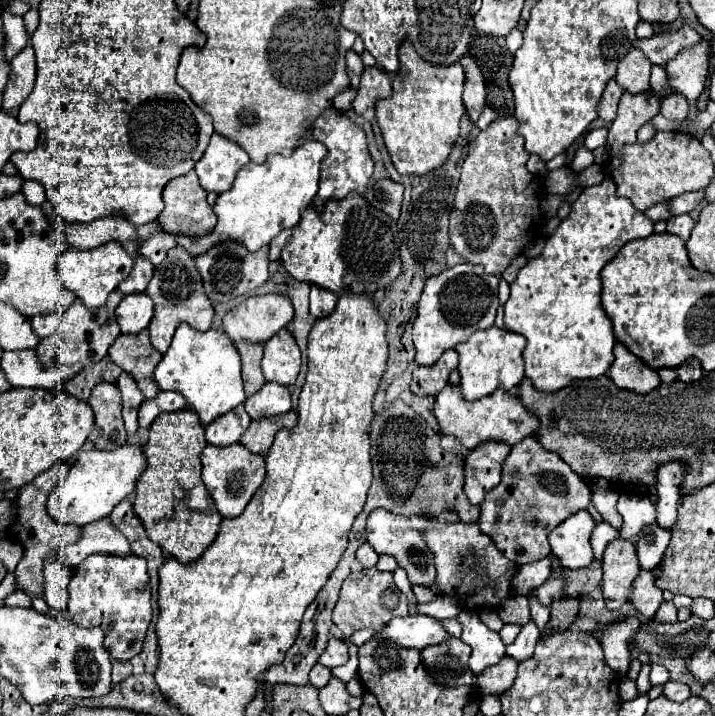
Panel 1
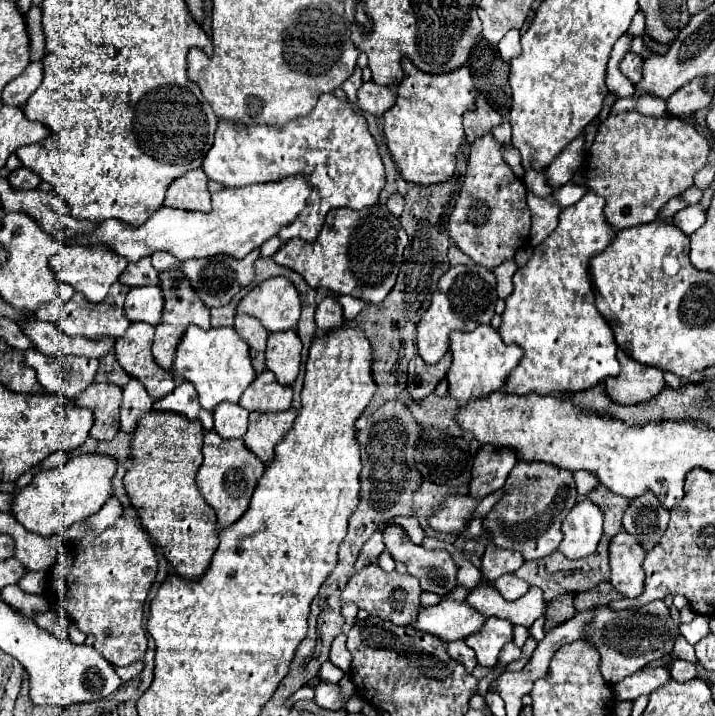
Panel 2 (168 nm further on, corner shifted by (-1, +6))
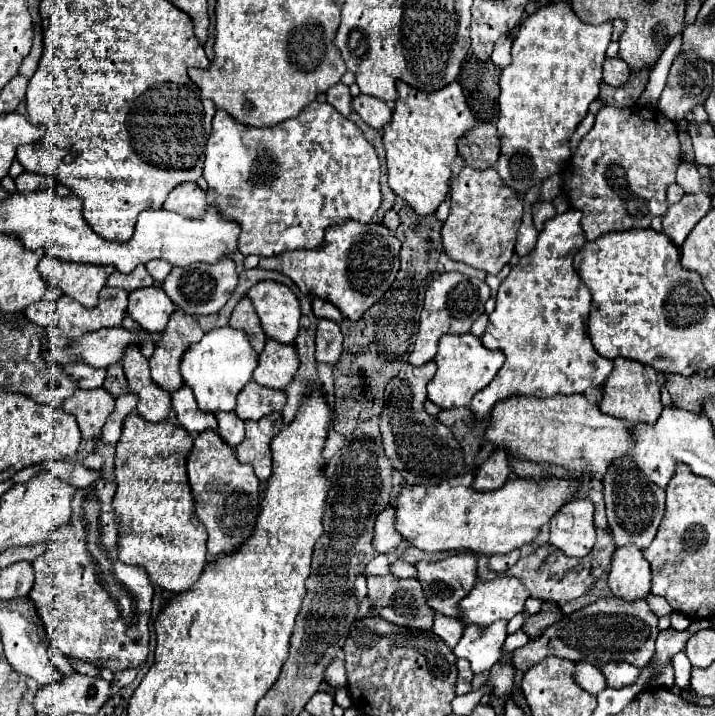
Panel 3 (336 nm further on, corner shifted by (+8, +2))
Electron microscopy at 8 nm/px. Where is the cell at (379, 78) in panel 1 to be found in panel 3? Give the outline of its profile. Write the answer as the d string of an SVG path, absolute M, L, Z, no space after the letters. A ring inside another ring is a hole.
M372 95L354 97L352 107L364 119L364 123L374 129L382 129L386 123L392 121L392 107L386 101L374 99Z

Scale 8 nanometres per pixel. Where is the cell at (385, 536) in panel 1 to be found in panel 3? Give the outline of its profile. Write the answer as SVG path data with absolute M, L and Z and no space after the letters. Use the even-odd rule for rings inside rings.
M460 553L460 555L452 555L452 557L446 557L444 561L434 561L434 563L420 561L416 563L416 569L418 569L418 579L424 587L424 593L428 597L428 605L432 605L432 609L436 609L438 613L446 617L460 619L458 605L470 593L472 585L476 583L476 569L478 569L476 555Z

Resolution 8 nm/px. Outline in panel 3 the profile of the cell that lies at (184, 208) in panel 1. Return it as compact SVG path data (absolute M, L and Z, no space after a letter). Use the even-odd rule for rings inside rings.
M182 183L168 195L164 209L180 213L188 219L200 219L208 209L206 193L196 183Z

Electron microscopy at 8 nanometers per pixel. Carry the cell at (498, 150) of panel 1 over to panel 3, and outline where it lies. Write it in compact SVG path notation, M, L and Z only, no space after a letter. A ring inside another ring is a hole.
M462 167L452 181L450 215L442 225L444 251L454 261L496 275L504 265L510 263L510 257L514 255L520 221L522 201L512 189L508 189L500 181L494 169L486 169L486 173L476 173L476 169L472 167Z

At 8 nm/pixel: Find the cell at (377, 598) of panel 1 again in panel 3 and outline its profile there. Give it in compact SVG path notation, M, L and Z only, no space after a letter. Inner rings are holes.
M392 573L378 575L378 577L368 577L368 599L372 601L374 613L384 617L386 621L402 625L402 627L432 631L436 611L428 605L420 581L416 581L416 579L400 579L396 575L392 575Z

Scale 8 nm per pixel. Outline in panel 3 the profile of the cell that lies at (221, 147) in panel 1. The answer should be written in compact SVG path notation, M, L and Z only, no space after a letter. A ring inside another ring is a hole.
M312 101L308 107L302 109L302 113L296 119L286 119L284 123L278 123L276 127L248 127L236 123L236 119L222 109L212 119L212 133L206 143L206 167L204 167L204 179L208 181L208 205L216 205L228 221L234 221L240 225L240 237L238 237L238 251L242 255L258 255L258 257L274 257L286 251L298 251L298 249L316 249L324 241L324 231L332 225L342 225L346 221L358 221L358 223L370 223L376 215L382 193L380 193L380 159L376 149L364 139L362 131L346 117L342 117L332 105Z

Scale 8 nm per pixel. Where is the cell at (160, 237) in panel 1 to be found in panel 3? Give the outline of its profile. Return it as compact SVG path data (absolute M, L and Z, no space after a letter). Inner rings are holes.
M150 261L150 263L146 265L146 269L148 269L148 273L150 273L156 281L164 281L166 275L170 273L172 265L168 265L168 261Z

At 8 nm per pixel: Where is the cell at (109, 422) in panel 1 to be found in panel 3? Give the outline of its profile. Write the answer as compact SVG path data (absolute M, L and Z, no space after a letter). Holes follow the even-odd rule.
M78 389L62 403L62 409L72 413L80 425L84 439L96 439L108 415L114 411L114 397L106 389Z

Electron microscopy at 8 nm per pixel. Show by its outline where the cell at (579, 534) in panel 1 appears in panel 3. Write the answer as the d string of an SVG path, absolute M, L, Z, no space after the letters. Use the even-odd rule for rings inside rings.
M576 499L556 513L550 525L550 545L556 545L568 557L586 557L594 547L594 505L590 499Z

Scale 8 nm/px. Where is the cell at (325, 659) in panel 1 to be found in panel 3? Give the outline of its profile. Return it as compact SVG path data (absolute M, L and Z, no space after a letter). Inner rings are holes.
M338 655L332 665L328 667L328 673L326 673L326 683L330 687L346 687L348 679L346 679L346 667L344 667L344 657Z

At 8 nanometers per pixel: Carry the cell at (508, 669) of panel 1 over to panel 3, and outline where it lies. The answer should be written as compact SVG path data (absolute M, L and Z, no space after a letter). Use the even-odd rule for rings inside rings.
M618 597L600 599L584 609L574 611L570 617L562 617L556 625L548 627L538 639L528 641L528 645L516 649L512 663L518 671L526 671L530 665L536 665L550 653L560 659L570 661L588 661L594 667L600 667L608 661L632 661L636 667L644 667L654 655L654 643L658 637L658 617L650 611L644 599L636 603L620 601Z

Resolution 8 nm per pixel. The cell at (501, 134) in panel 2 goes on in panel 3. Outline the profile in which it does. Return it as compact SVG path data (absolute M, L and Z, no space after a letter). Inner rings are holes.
M542 201L542 203L534 203L532 205L532 215L534 215L534 227L536 227L536 231L542 231L544 223L552 215L556 215L556 209L554 209L552 201Z

